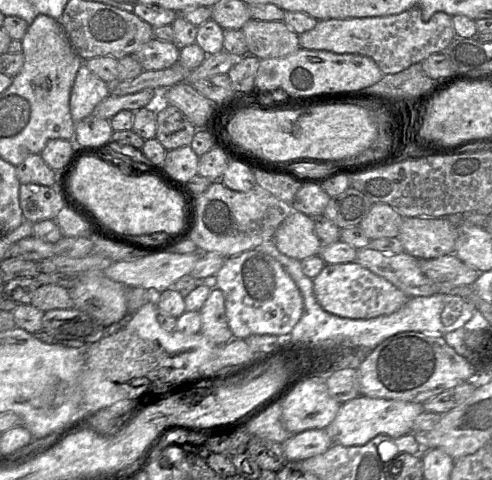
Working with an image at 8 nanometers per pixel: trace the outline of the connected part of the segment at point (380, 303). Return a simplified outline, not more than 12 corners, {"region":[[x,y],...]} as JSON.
{"region":[[356,261],[326,264],[313,279],[329,313],[370,319],[409,297]]}

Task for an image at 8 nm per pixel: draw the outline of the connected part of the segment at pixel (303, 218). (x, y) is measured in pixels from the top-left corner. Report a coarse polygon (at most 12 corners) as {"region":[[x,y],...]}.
{"region":[[297,210],[279,226],[274,242],[299,261],[323,246],[313,219]]}

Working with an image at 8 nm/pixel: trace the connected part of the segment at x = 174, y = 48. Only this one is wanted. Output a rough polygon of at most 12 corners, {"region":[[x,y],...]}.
{"region":[[152,38],[133,54],[144,70],[178,63],[175,42]]}

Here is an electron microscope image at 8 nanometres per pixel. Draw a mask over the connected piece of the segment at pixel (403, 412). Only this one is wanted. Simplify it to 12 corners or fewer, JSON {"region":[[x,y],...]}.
{"region":[[359,395],[341,404],[333,437],[363,445],[412,431],[422,403]]}

